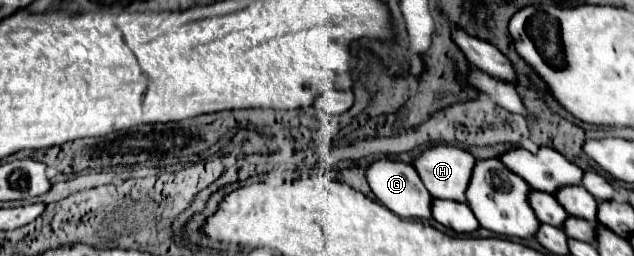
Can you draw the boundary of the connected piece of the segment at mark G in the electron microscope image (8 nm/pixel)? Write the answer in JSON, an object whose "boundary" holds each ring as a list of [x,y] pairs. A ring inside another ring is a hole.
{"boundary":[[[376,159],[366,167],[366,181],[376,195],[378,201],[382,201],[384,207],[388,207],[398,217],[430,217],[430,193],[426,193],[426,187],[422,185],[416,169],[410,163],[404,161],[392,161],[392,159]]]}

